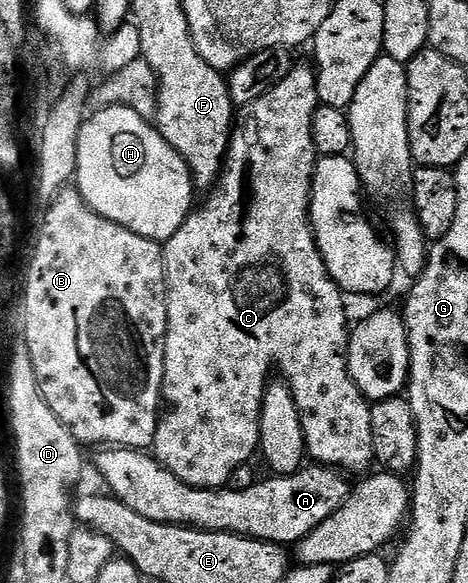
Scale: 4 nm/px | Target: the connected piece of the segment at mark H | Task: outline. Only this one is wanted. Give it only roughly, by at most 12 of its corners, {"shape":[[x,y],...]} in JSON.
{"shape":[[127,107],[82,124],[77,191],[140,237],[195,206],[180,153]]}

